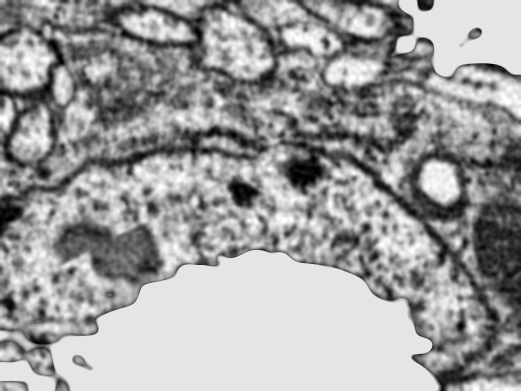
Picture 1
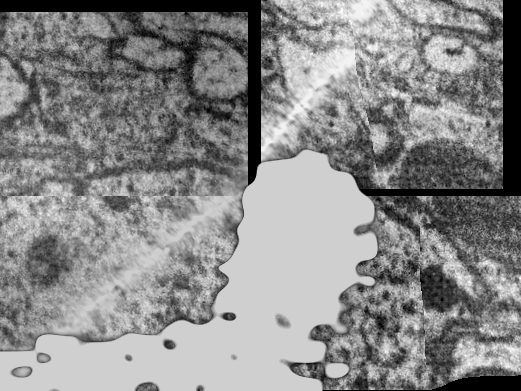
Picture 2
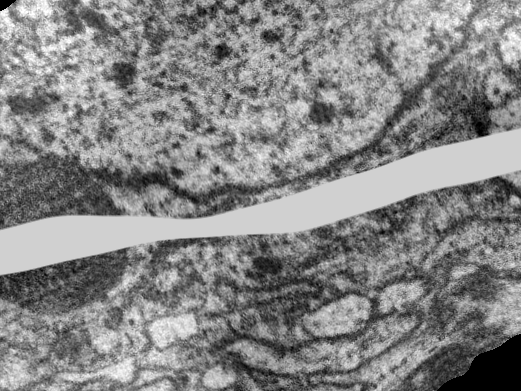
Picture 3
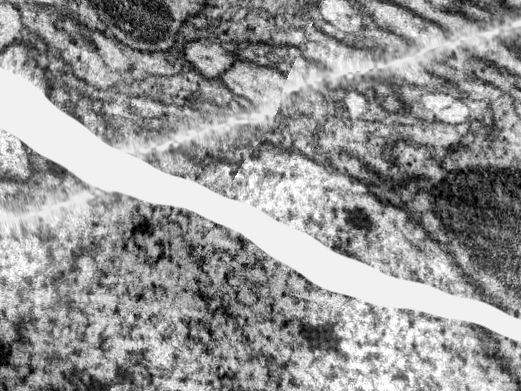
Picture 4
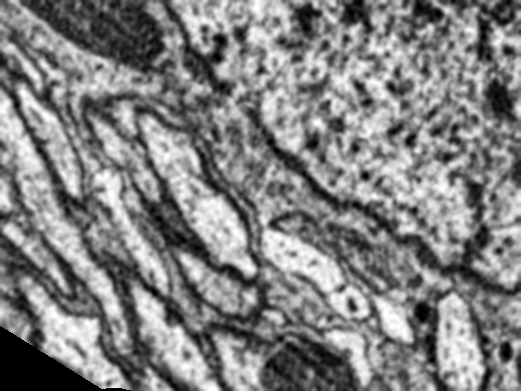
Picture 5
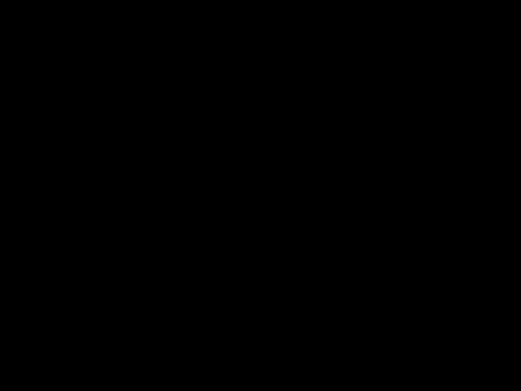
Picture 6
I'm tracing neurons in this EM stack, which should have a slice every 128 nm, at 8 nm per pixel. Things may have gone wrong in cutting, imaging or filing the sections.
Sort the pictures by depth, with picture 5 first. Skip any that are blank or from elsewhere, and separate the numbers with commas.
5, 4, 3, 2, 1

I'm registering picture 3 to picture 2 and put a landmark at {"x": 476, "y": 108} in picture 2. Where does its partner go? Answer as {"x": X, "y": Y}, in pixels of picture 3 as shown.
{"x": 83, "y": 334}

